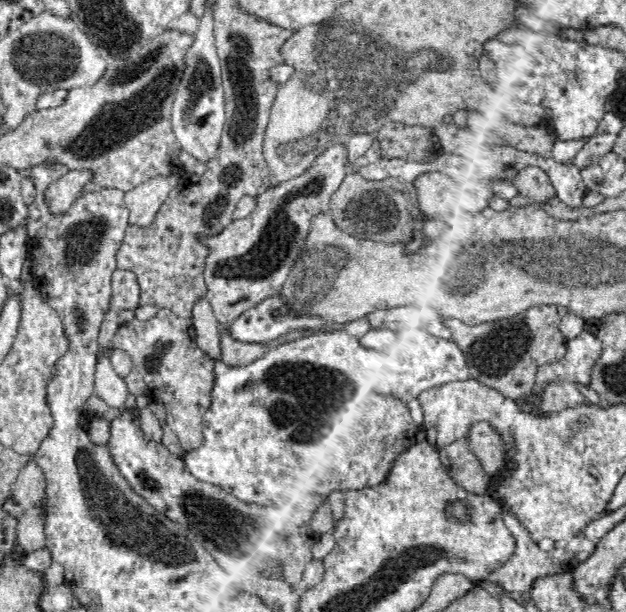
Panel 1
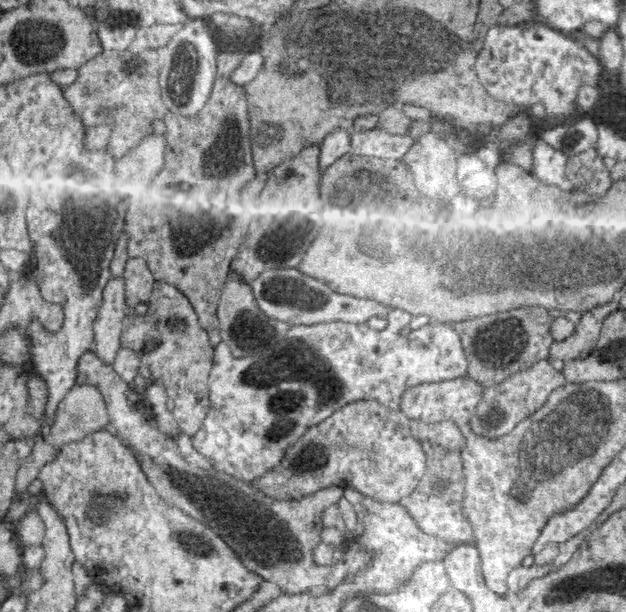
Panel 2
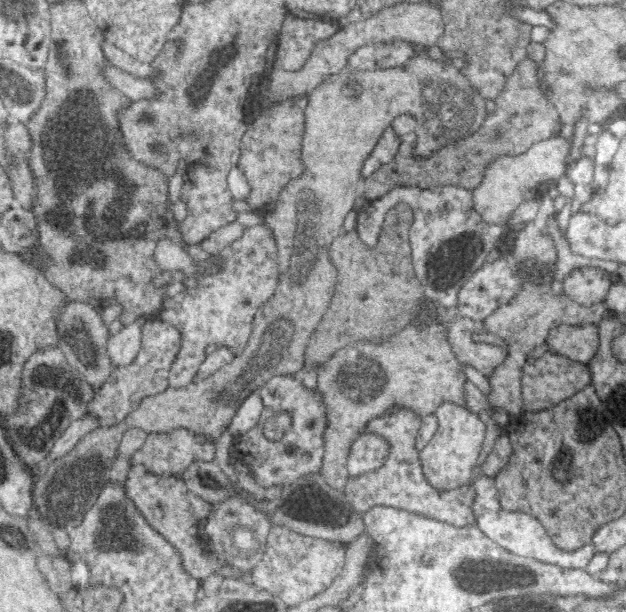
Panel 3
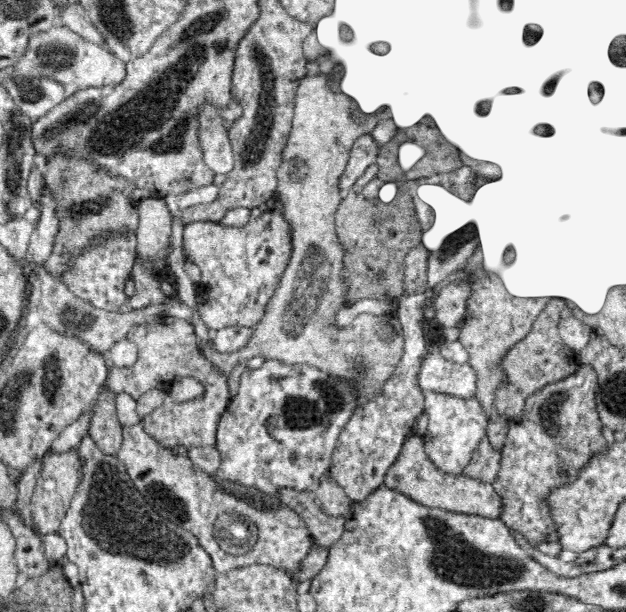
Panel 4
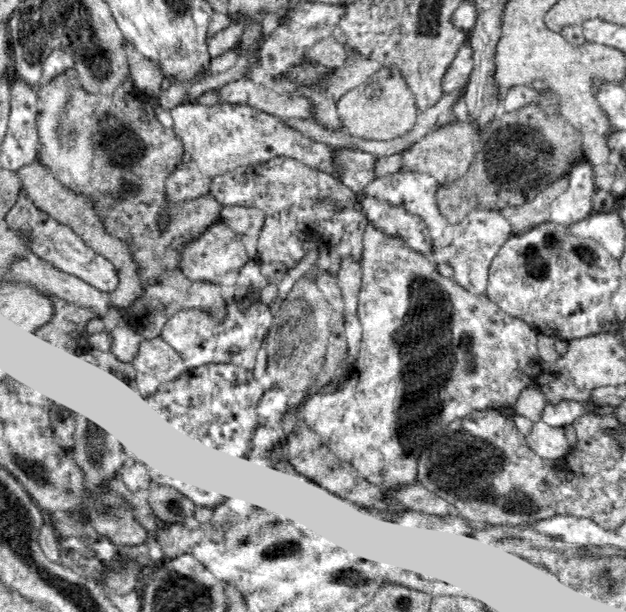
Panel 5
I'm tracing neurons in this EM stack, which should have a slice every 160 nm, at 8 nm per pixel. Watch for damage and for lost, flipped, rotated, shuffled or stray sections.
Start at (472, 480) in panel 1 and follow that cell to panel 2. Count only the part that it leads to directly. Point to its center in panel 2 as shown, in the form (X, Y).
(437, 504)

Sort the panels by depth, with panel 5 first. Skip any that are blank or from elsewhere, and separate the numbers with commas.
5, 3, 4, 1, 2

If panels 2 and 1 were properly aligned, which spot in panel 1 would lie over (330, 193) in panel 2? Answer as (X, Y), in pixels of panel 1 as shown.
(332, 198)

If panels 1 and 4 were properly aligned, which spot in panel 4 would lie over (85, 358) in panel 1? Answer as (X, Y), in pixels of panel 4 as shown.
(89, 351)

